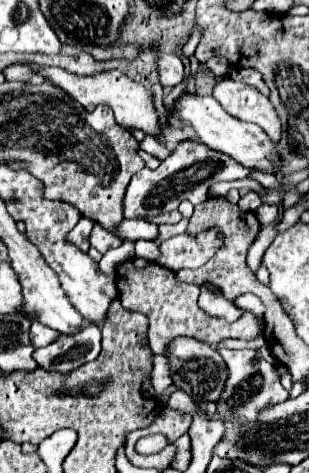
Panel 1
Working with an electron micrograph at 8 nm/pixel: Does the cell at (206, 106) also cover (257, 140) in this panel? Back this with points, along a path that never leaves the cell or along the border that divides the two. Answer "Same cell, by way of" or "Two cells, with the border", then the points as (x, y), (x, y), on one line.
Same cell, by way of (226, 133)

